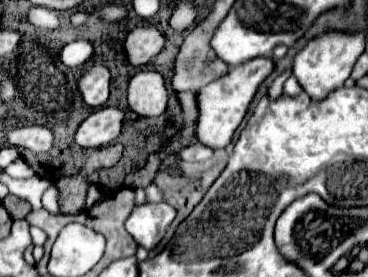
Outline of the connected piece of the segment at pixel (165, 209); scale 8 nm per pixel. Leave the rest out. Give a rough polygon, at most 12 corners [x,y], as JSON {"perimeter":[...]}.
{"perimeter":[[169,203],[137,205],[127,231],[155,249],[177,211]]}

